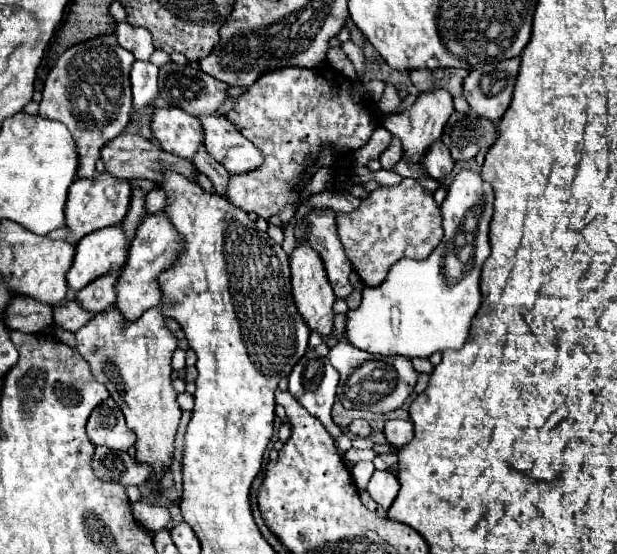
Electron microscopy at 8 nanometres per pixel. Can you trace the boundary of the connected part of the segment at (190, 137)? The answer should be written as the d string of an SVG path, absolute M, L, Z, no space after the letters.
M175 107L155 109L151 129L167 153L173 153L185 159L193 159L205 139L199 119Z

